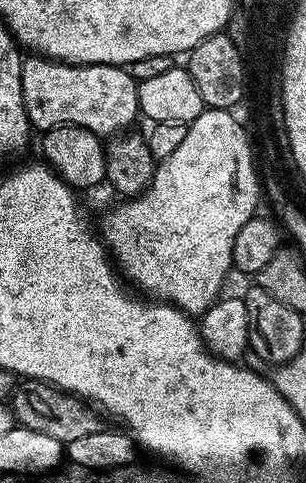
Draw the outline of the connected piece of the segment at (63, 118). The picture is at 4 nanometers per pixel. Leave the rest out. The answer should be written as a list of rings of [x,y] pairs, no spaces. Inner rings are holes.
[[[27,56],[21,68],[21,92],[25,92],[25,112],[36,131],[46,132],[58,126],[80,126],[89,128],[100,136],[115,136],[132,129],[139,112],[139,83],[130,72],[121,66],[93,64],[74,66],[68,62],[57,62],[53,58]]]

